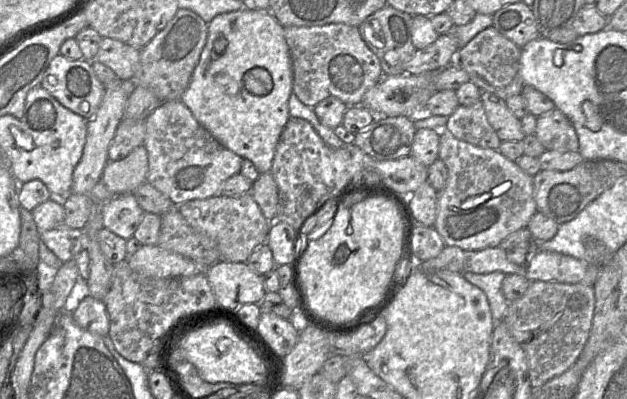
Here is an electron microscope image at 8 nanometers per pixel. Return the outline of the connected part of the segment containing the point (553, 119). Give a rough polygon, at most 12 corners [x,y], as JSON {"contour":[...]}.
{"contour":[[557,108],[537,117],[546,150],[579,148],[574,126]]}

